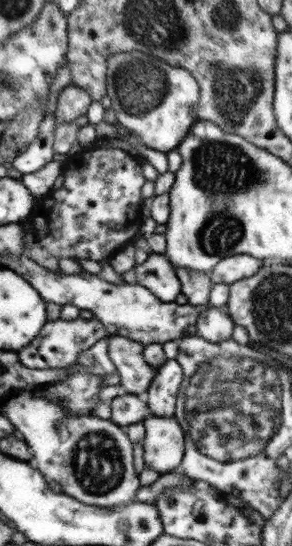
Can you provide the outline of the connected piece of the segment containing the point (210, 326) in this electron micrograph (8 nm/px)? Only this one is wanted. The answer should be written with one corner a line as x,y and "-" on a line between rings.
214,306
206,308
197,315
196,334
210,343
218,343
230,337
234,325
227,313
219,311

